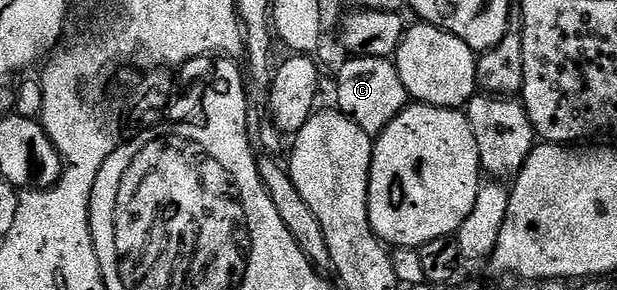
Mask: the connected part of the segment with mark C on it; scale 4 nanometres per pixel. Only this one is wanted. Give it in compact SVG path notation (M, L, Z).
M356 56L346 58L338 68L338 101L336 107L360 130L364 130L371 138L377 138L408 107L408 97L404 82L400 82L398 67L393 59L368 58Z

